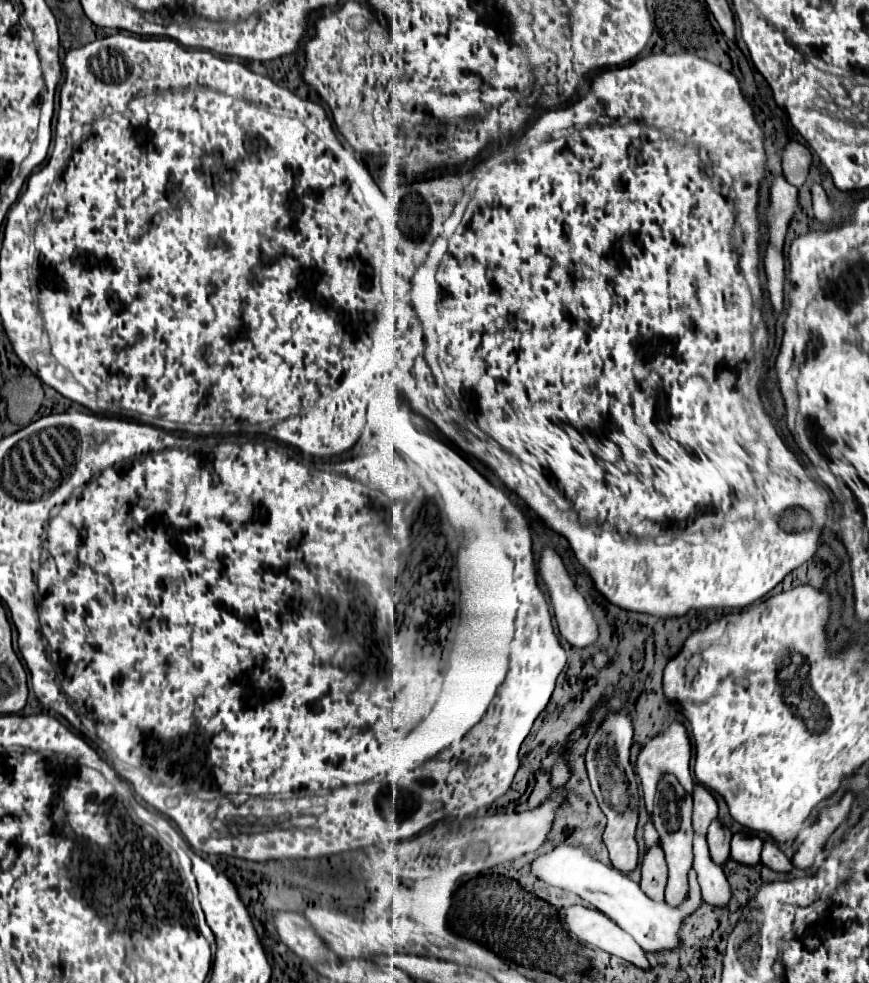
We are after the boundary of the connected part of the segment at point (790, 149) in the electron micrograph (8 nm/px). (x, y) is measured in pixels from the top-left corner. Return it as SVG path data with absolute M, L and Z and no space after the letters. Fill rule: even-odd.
M790 142L784 150L782 156L782 168L784 168L784 178L794 184L796 188L802 188L812 164L812 154L806 146L798 142Z

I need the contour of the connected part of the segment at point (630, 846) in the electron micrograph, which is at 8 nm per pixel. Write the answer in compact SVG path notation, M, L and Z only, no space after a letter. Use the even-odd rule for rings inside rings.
M610 712L598 732L592 736L588 752L586 752L586 768L592 782L592 790L598 798L602 812L608 818L608 826L604 830L604 844L608 846L612 866L620 872L632 872L638 866L638 776L630 764L630 746L632 746L632 724L628 712Z

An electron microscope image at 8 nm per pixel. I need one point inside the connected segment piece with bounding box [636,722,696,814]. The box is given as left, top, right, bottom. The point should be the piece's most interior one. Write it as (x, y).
(669, 753)

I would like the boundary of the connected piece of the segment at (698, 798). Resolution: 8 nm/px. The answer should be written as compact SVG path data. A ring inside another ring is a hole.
M696 786L696 790L694 790L694 816L692 816L694 830L700 832L700 836L706 836L708 824L716 818L718 818L716 798L704 786Z

